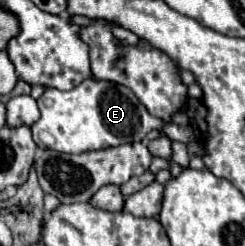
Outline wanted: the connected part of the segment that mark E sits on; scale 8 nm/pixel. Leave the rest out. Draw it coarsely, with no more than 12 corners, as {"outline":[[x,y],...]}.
{"outline":[[87,79],[45,89],[37,127],[53,149],[85,153],[143,141],[159,121],[131,89]]}

